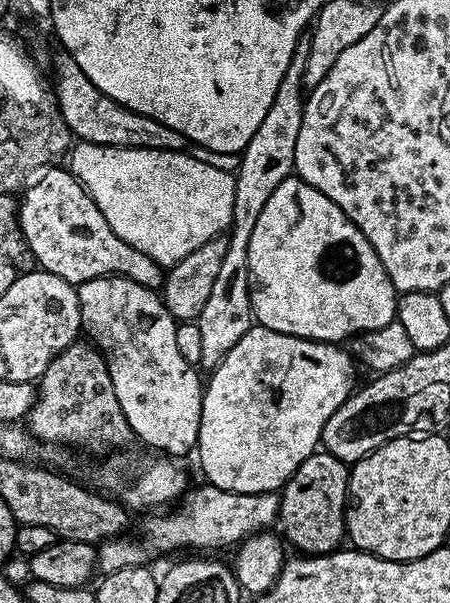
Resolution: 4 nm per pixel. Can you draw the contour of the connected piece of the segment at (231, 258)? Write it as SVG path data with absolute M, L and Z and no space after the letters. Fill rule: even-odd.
M300 38L294 49L294 57L282 77L282 85L278 85L278 93L274 93L274 101L270 105L270 113L262 117L262 125L258 125L258 133L250 137L240 155L240 166L235 172L236 188L234 189L234 213L232 226L227 234L228 245L226 258L222 260L218 278L206 305L202 305L202 313L194 320L198 325L198 333L202 333L202 357L199 361L201 368L213 369L246 337L246 333L254 325L252 318L252 302L250 301L250 233L254 233L254 225L258 225L258 217L266 201L270 201L270 193L282 185L293 174L294 145L298 145L298 129L302 129L302 113L306 88L304 74L306 61L310 57L310 42Z

